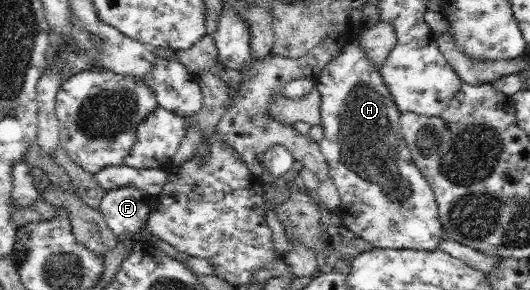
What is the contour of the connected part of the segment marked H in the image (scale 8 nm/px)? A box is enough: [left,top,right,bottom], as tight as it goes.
[315,39,445,251]

